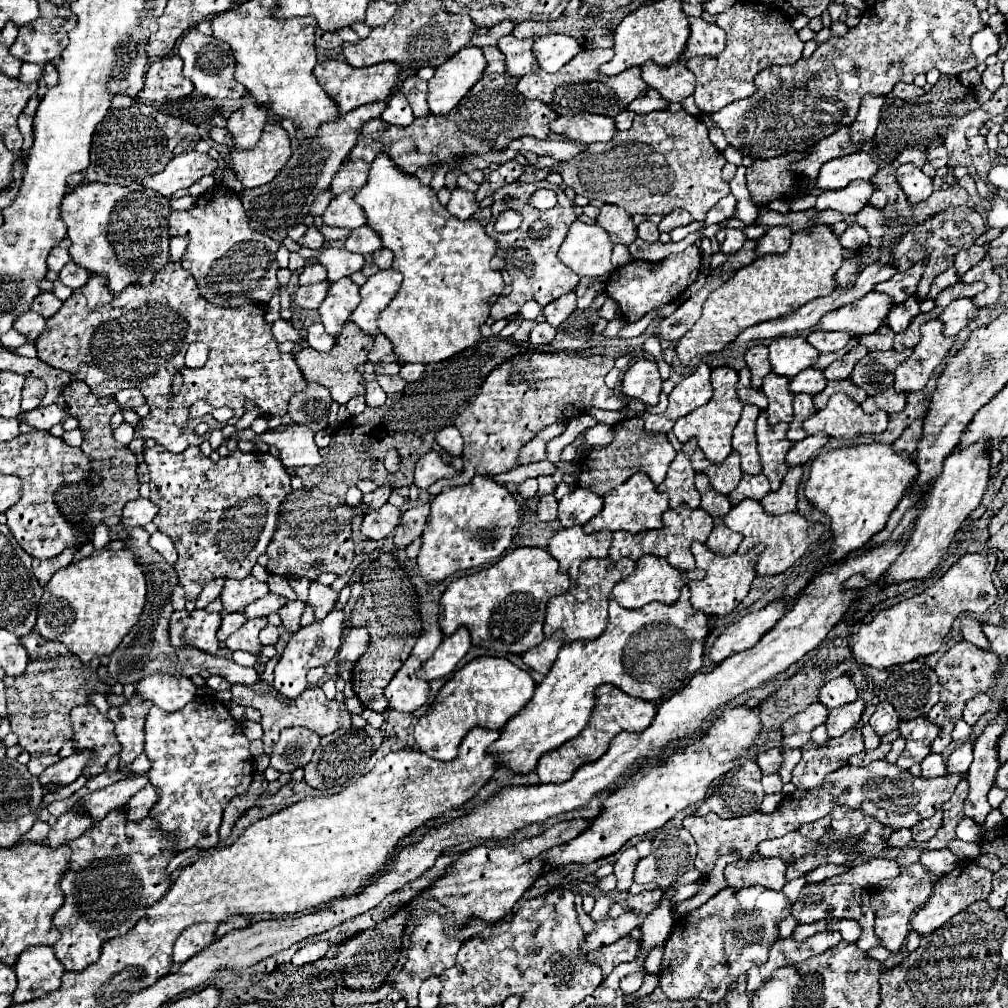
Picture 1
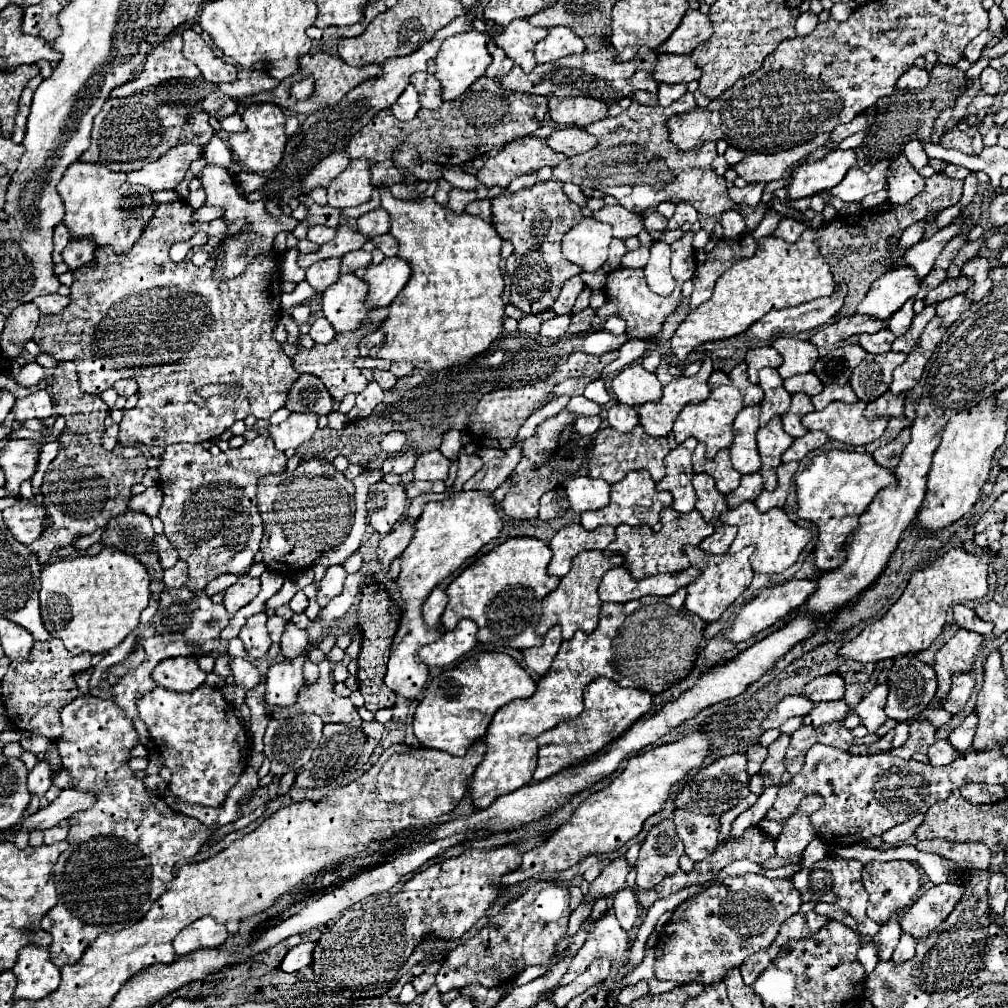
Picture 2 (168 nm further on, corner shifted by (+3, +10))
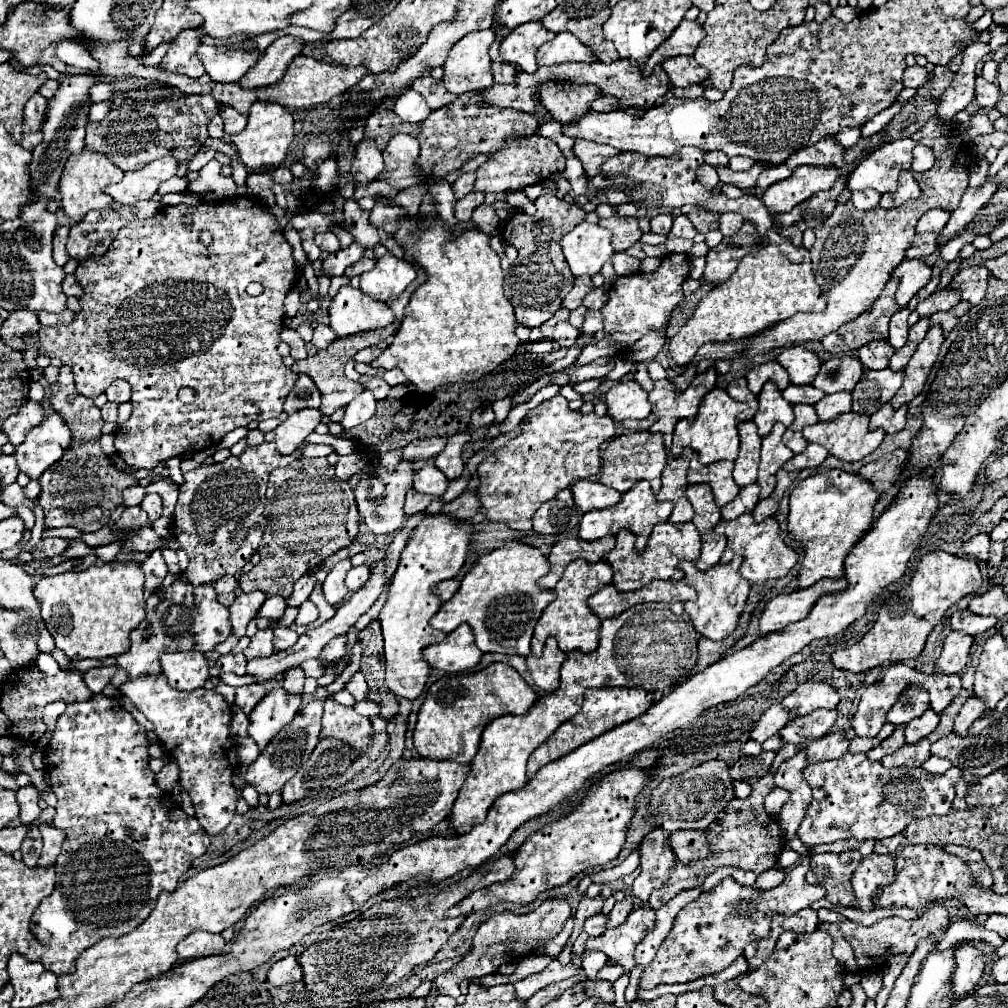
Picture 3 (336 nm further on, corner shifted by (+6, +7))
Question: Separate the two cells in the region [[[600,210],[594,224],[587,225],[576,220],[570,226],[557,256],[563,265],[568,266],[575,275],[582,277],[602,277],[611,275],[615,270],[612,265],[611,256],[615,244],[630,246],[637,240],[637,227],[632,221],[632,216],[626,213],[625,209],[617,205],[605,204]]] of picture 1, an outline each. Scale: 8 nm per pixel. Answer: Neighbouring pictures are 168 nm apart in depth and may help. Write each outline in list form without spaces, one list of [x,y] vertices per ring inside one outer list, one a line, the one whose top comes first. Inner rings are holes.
[[[605,204],[600,210],[595,223],[604,228],[610,236],[612,244],[630,246],[637,240],[637,227],[632,221],[632,216],[625,209],[617,205]]]
[[[576,220],[570,226],[557,256],[563,265],[568,266],[575,275],[582,277],[602,277],[615,270],[611,256],[615,244],[600,225],[587,225]]]

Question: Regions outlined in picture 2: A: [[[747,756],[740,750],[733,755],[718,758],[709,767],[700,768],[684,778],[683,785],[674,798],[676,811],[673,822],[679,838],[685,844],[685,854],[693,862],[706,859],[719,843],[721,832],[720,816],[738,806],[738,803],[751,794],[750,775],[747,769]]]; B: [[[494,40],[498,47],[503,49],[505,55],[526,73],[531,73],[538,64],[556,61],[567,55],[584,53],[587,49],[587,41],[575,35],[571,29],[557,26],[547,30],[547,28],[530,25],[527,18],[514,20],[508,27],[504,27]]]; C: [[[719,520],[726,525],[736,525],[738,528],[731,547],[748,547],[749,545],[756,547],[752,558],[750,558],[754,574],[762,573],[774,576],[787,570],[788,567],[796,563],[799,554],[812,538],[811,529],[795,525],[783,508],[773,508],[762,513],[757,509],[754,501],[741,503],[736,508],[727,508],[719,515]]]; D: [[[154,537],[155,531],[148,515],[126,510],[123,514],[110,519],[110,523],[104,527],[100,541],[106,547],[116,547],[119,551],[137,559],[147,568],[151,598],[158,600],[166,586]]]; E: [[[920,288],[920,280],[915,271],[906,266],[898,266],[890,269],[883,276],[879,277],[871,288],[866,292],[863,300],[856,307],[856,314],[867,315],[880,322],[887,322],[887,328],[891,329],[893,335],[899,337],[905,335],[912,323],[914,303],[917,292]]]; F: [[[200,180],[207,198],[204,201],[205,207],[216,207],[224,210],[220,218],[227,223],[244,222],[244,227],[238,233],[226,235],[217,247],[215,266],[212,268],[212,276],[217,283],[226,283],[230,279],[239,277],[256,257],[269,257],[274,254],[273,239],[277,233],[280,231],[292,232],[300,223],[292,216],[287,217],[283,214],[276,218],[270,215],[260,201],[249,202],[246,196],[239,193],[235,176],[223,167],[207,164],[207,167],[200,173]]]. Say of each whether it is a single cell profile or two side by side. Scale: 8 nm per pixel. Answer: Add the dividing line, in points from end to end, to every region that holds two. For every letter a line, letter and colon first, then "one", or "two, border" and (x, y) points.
A: two, border (676, 809), (682, 808), (702, 814), (717, 814), (719, 816)
B: two, border (548, 30), (546, 35), (534, 46), (533, 55), (537, 64)
C: one
D: one
E: two, border (913, 297), (911, 296), (886, 321)
F: one

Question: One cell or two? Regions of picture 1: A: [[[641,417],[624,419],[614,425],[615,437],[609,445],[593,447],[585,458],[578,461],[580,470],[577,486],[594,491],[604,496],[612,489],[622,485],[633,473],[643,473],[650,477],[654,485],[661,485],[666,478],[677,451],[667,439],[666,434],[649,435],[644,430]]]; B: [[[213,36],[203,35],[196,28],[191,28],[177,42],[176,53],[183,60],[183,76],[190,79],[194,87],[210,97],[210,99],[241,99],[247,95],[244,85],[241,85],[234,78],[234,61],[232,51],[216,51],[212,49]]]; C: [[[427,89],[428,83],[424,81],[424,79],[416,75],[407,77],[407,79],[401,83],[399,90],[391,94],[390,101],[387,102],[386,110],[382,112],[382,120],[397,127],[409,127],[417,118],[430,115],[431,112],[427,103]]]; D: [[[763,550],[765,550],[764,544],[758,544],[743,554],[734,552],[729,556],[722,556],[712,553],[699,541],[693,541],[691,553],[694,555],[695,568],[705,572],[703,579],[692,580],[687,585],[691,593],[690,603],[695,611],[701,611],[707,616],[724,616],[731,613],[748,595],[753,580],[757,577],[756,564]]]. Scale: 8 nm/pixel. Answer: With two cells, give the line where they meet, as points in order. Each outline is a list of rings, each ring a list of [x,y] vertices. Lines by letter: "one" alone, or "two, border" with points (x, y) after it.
A: one
B: one
C: two, border (399, 89), (406, 98), (411, 111), (417, 117)
D: one

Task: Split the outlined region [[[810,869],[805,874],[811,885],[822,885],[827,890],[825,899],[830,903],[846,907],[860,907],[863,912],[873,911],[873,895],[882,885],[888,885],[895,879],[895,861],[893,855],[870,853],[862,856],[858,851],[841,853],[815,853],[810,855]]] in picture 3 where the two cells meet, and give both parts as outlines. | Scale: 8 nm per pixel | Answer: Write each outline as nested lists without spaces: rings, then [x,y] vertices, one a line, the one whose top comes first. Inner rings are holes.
[[[858,851],[841,853],[815,853],[810,855],[810,869],[805,874],[811,885],[822,885],[827,890],[825,899],[846,907],[856,906],[856,897],[850,884],[852,873],[860,865],[862,854]]]
[[[870,853],[861,858],[850,882],[856,897],[856,906],[863,912],[873,911],[873,895],[880,886],[893,882],[895,874],[893,855]]]

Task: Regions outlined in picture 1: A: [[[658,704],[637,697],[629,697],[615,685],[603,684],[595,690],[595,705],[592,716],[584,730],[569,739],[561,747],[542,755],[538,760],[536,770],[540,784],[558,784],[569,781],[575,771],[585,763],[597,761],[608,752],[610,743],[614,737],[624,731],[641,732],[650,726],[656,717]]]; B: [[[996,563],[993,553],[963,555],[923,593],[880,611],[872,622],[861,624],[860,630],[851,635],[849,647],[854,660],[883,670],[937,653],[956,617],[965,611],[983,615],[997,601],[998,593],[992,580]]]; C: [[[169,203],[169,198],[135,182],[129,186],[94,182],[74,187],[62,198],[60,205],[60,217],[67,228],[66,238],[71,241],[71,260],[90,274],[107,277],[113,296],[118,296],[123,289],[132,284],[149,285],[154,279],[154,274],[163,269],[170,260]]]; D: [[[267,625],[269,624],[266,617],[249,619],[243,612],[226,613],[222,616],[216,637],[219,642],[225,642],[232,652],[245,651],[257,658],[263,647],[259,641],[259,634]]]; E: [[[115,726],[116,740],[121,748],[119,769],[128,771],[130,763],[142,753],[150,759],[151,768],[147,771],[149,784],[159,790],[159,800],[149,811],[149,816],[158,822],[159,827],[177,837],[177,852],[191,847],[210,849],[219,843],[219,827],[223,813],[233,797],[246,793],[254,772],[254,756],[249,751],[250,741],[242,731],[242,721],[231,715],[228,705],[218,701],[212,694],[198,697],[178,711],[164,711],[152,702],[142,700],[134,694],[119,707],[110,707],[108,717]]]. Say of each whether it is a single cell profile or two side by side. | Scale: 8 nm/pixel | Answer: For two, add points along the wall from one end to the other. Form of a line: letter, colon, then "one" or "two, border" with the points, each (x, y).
A: one
B: one
C: one
D: two, border (249, 620), (246, 620), (226, 641)
E: two, border (152, 705), (145, 714), (145, 752)

